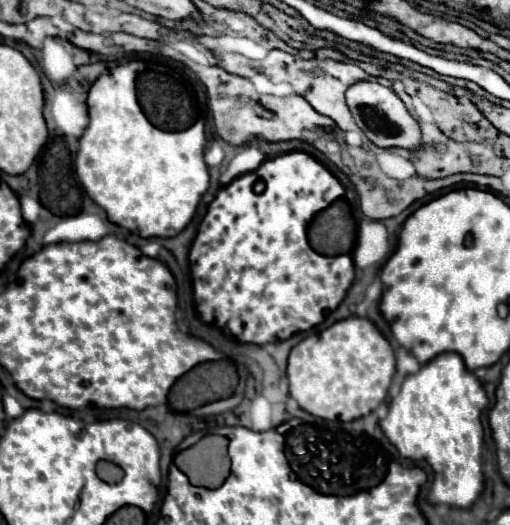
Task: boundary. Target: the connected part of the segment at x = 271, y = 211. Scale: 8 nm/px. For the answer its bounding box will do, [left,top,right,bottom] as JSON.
[189,151,355,345]

